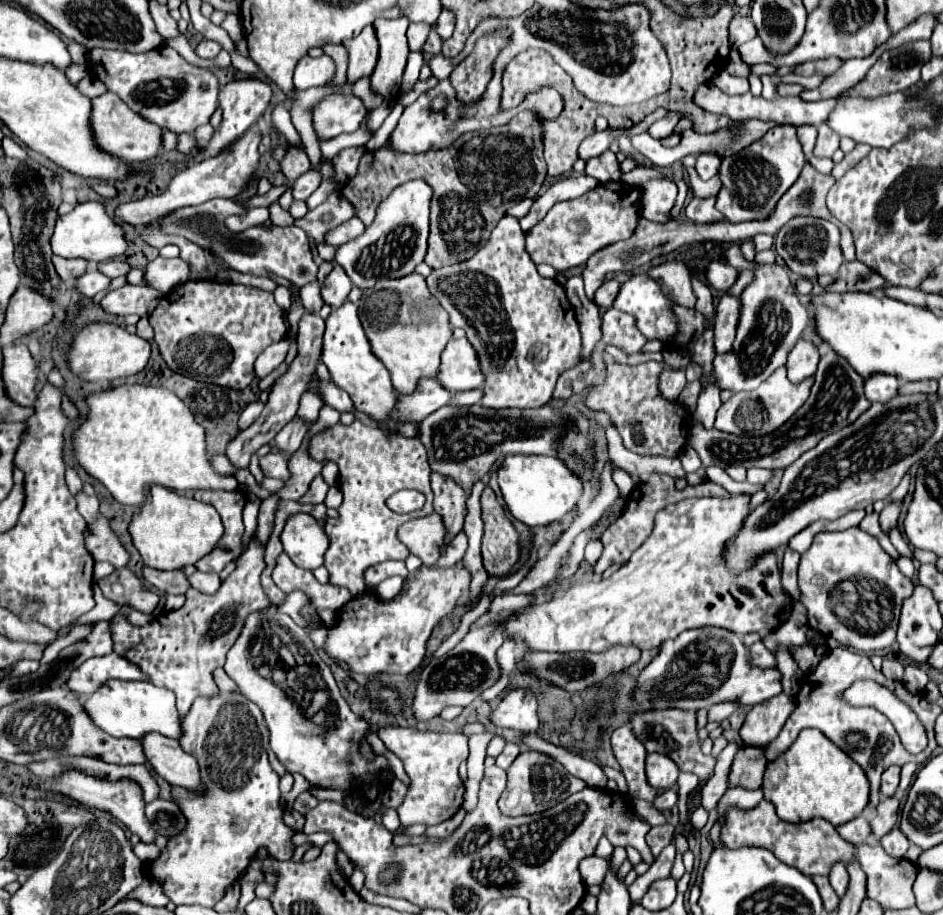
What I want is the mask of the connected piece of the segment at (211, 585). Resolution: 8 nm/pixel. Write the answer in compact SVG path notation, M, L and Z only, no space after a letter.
M194 572L192 576L188 576L190 586L204 592L204 594L212 594L220 588L220 578L218 574L202 574L202 572Z

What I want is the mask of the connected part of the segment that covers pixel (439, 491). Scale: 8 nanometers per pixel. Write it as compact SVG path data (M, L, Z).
M432 474L430 480L432 480L432 492L434 492L434 512L438 512L442 516L444 526L446 526L446 540L440 550L440 554L444 556L450 542L456 538L456 534L464 526L468 492L458 488L458 484L454 484L454 480L450 480L446 476Z

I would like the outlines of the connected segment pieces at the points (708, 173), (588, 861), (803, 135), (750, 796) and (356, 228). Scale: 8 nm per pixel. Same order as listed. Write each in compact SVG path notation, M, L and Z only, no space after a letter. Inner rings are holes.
M702 154L696 162L696 172L702 180L710 180L712 176L716 176L718 168L720 168L720 158L716 158L712 154Z
M592 854L580 862L580 876L586 886L600 884L604 880L604 874L606 874L606 860L604 858Z
M804 124L804 126L798 128L798 140L800 140L802 148L804 148L806 158L812 156L812 148L814 148L814 142L816 142L816 134L818 134L816 126L810 126L810 124Z
M728 788L726 794L718 802L718 818L716 822L720 826L726 824L726 812L730 808L740 808L740 810L750 810L762 800L762 790L758 792L746 792L744 788Z
M354 218L354 220L350 220L350 222L346 222L346 224L338 226L338 228L334 228L334 232L328 232L326 244L334 246L334 248L340 248L342 244L358 238L358 236L364 232L364 228L366 228L366 226L364 226L358 218Z

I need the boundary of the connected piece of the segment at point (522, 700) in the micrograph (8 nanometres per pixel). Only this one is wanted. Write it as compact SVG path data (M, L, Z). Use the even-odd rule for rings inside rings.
M516 688L492 710L492 722L498 728L510 728L516 732L536 732L536 708L536 694L530 688Z

